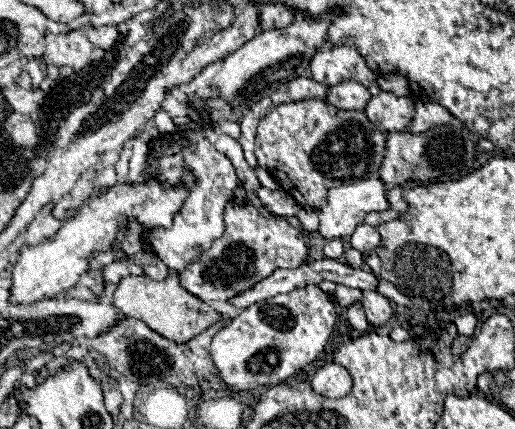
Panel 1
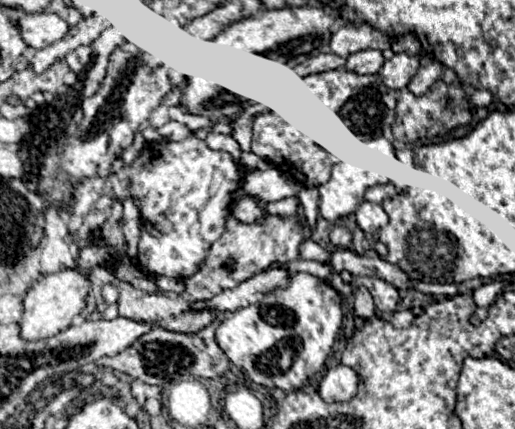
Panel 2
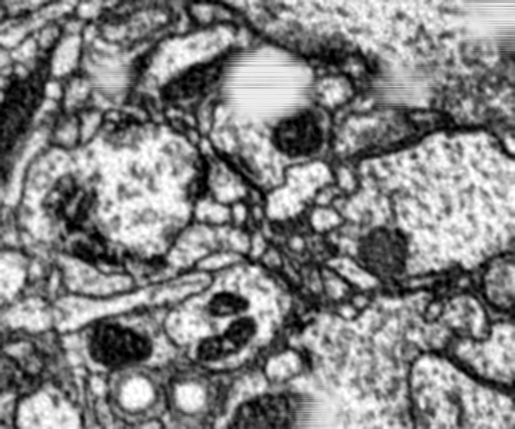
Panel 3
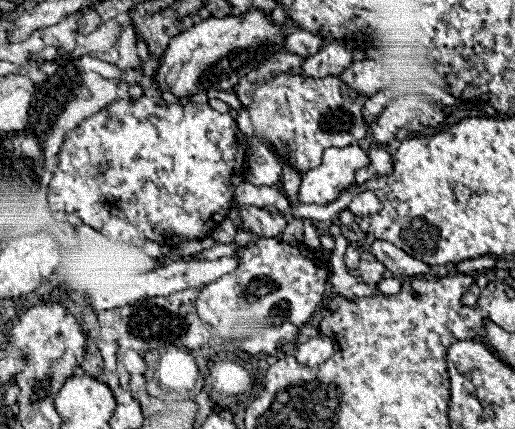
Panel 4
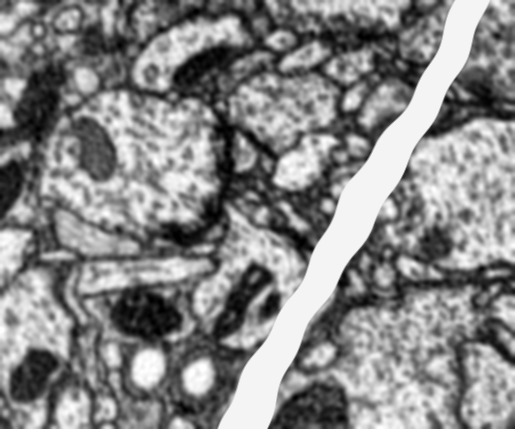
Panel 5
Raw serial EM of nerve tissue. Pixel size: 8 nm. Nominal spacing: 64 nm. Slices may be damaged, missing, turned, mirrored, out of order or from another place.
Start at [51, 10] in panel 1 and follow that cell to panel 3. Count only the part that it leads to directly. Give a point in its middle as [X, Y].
[21, 0]

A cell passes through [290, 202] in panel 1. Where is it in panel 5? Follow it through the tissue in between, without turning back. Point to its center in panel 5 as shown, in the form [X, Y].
[244, 153]

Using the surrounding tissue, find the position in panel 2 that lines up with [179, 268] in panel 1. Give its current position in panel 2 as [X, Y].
[175, 276]

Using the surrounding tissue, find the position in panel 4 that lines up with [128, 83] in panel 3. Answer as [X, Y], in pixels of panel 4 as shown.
[170, 63]

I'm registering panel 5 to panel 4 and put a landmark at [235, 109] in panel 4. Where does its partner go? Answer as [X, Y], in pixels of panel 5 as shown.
[215, 102]

